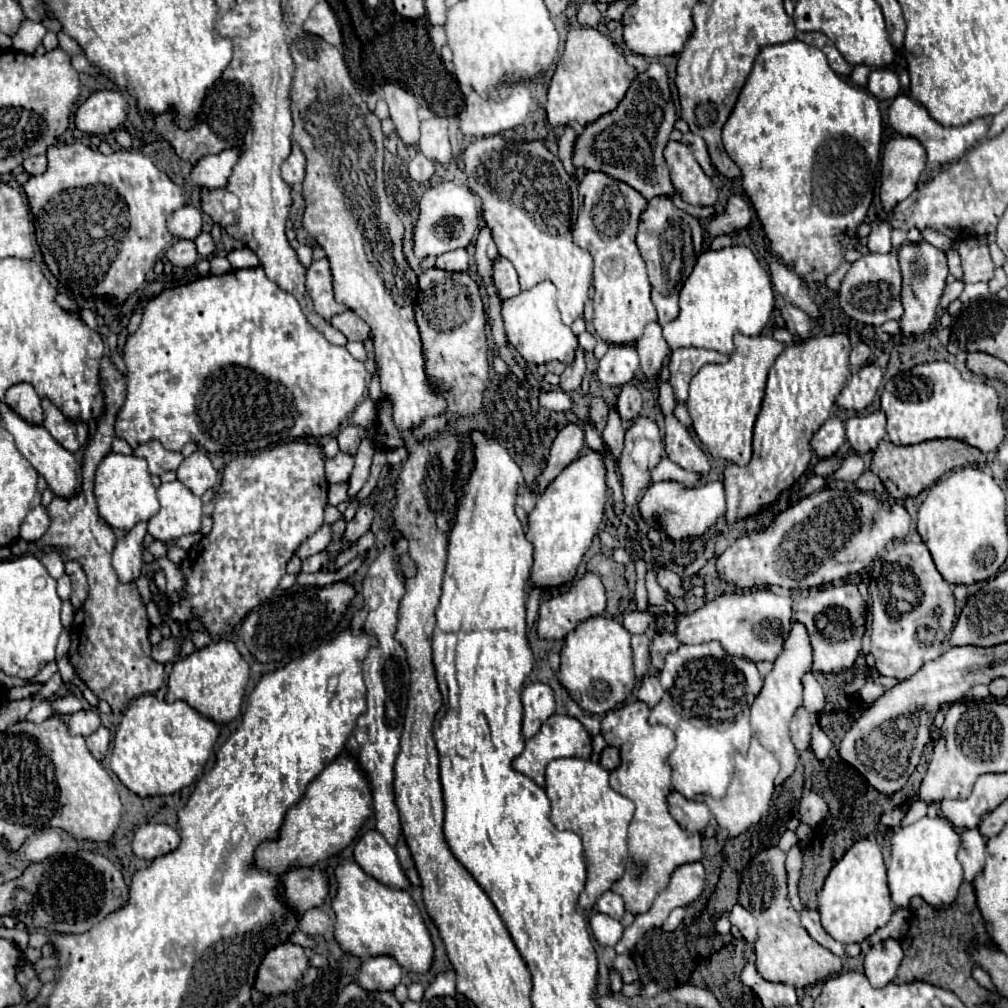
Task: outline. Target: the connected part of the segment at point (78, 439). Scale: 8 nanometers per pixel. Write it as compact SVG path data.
M41 399L43 407L43 427L69 451L81 449L89 439L89 429L85 423L67 419L49 399Z

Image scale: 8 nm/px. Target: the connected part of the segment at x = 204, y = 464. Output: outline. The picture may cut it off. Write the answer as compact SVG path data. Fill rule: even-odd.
M195 451L177 469L177 479L185 483L195 495L203 495L207 489L213 489L217 483L217 471L213 469L209 457L203 451Z

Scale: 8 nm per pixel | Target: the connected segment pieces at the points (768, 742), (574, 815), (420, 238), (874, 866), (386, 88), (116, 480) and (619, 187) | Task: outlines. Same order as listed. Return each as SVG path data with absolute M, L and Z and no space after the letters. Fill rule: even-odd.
M793 623L791 635L785 641L783 653L777 657L773 671L765 677L765 685L751 705L751 729L753 729L755 737L759 739L759 743L763 747L767 747L777 757L777 761L781 765L781 771L775 779L777 785L783 783L793 773L793 769L797 765L797 749L789 741L789 721L791 721L793 713L797 711L797 707L803 703L803 699L801 699L801 695L803 695L801 677L803 677L805 671L811 669L811 653L813 651L811 651L807 629L801 623Z
M555 759L547 765L545 779L545 791L551 801L551 823L559 829L575 831L583 841L587 883L577 905L589 911L595 899L607 893L625 871L627 827L633 819L635 805L609 787L609 771L587 759Z
M453 181L427 189L419 201L419 215L413 227L413 253L417 257L439 257L447 251L467 247L479 231L477 197L463 185Z
M857 841L847 849L843 859L833 865L819 893L819 913L825 931L841 943L861 943L879 927L889 923L893 907L885 877L885 863L877 841Z
M383 83L383 97L389 105L389 115L395 125L397 135L407 147L419 141L419 117L417 117L417 96L399 83Z
M109 453L95 471L95 497L99 515L113 527L129 531L139 521L149 521L159 511L159 501L155 495L155 487L151 483L151 475L147 471L147 461L135 455L119 455Z
M589 171L579 185L579 193L585 199L573 225L573 241L593 257L593 327L605 343L637 343L645 325L657 321L645 263L635 245L639 215L645 211L647 201L627 183L619 183L601 171Z

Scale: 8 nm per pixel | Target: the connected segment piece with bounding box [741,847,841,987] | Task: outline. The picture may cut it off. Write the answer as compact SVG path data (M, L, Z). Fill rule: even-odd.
M779 847L761 851L757 857L751 859L749 867L743 871L741 899L745 899L755 919L761 921L759 935L755 941L755 953L757 953L755 965L763 979L787 983L793 987L809 987L841 971L841 959L833 955L829 949L821 947L815 939L811 939L811 935L799 923L799 913L791 907L787 899L785 853ZM767 877L773 879L773 891L769 895L765 895L765 883L763 883L763 879Z

